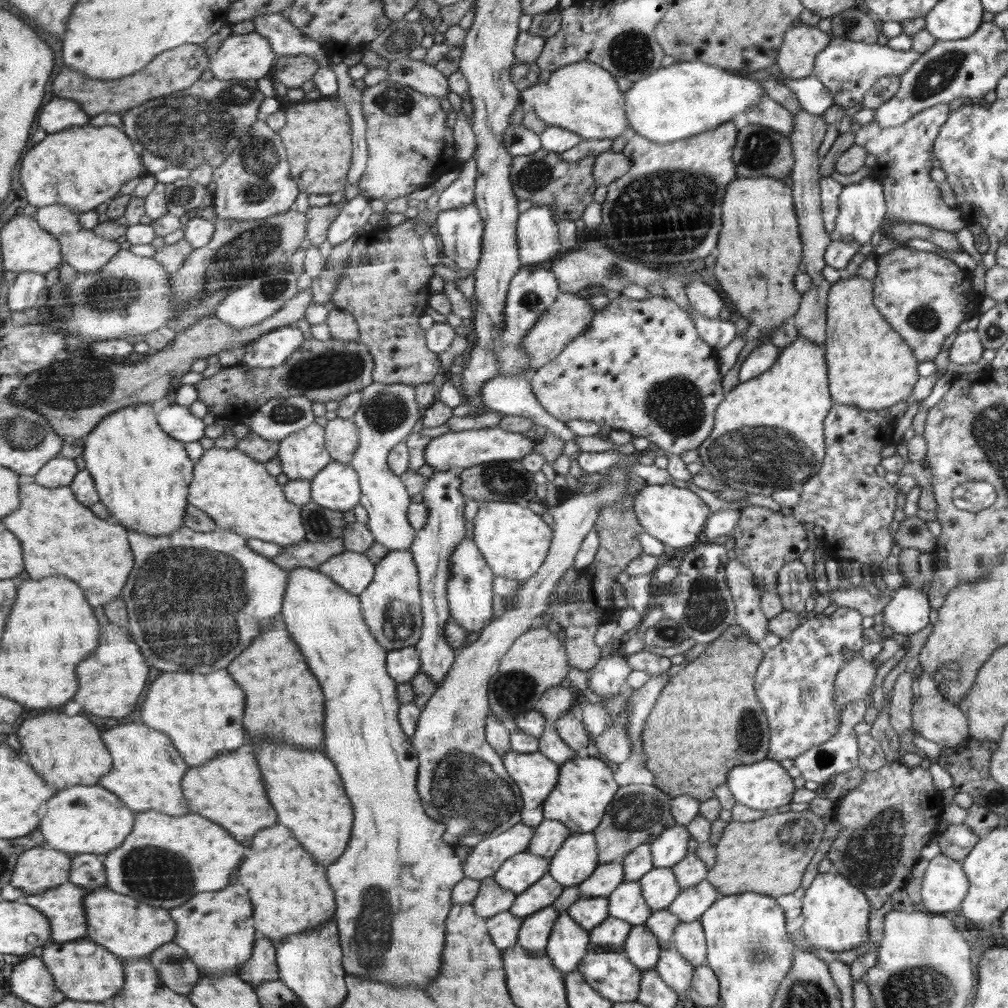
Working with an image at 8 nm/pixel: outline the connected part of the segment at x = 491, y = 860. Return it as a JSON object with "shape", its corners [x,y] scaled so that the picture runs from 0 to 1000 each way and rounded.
{"shape":[[[515,816],[492,829],[482,829],[462,844],[460,861],[464,871],[478,874],[489,870],[507,849],[524,843],[529,823],[530,821]]]}

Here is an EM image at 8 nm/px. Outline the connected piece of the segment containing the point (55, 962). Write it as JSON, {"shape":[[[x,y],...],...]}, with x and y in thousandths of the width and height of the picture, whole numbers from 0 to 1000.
{"shape":[[[75,935],[56,936],[44,938],[41,950],[46,954],[50,964],[54,966],[57,976],[63,981],[67,991],[80,993],[108,994],[117,985],[123,983],[125,977],[124,951],[107,942],[103,938],[91,948],[79,948],[75,944]]]}

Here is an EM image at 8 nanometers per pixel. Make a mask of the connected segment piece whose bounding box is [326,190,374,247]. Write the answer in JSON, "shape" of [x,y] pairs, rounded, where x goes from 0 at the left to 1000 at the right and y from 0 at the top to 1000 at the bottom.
{"shape":[[[358,188],[353,195],[338,206],[323,230],[323,236],[330,245],[349,236],[349,233],[365,220],[367,213],[371,211],[366,199],[364,191]]]}

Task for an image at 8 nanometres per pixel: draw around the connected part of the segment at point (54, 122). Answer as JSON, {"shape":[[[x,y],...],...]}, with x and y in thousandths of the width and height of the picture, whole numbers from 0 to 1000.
{"shape":[[[56,97],[44,107],[40,115],[40,125],[50,133],[56,133],[73,125],[85,125],[89,119],[89,113],[77,101]]]}

